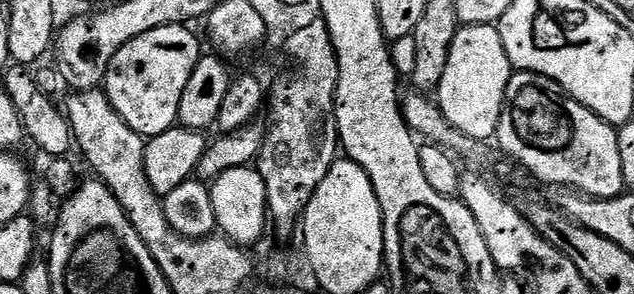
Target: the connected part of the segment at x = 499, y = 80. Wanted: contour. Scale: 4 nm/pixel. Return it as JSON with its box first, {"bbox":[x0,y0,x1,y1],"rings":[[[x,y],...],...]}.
{"bbox":[438,25,513,143],"rings":[[[466,25],[457,29],[450,47],[450,59],[446,59],[446,75],[442,75],[438,90],[442,115],[446,115],[446,119],[462,131],[462,135],[470,135],[470,139],[481,143],[491,142],[498,131],[506,87],[513,72],[496,25]]]}

